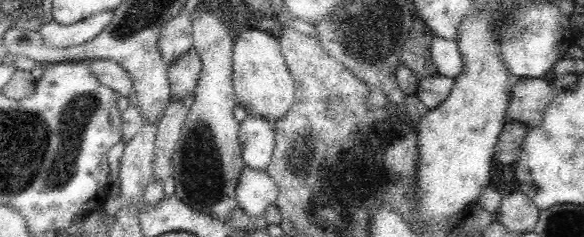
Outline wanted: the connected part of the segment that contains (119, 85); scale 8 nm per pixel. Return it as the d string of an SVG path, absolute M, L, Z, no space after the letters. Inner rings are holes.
M95 59L91 61L91 73L99 83L113 90L117 97L131 99L134 96L133 81L123 66L117 62Z

